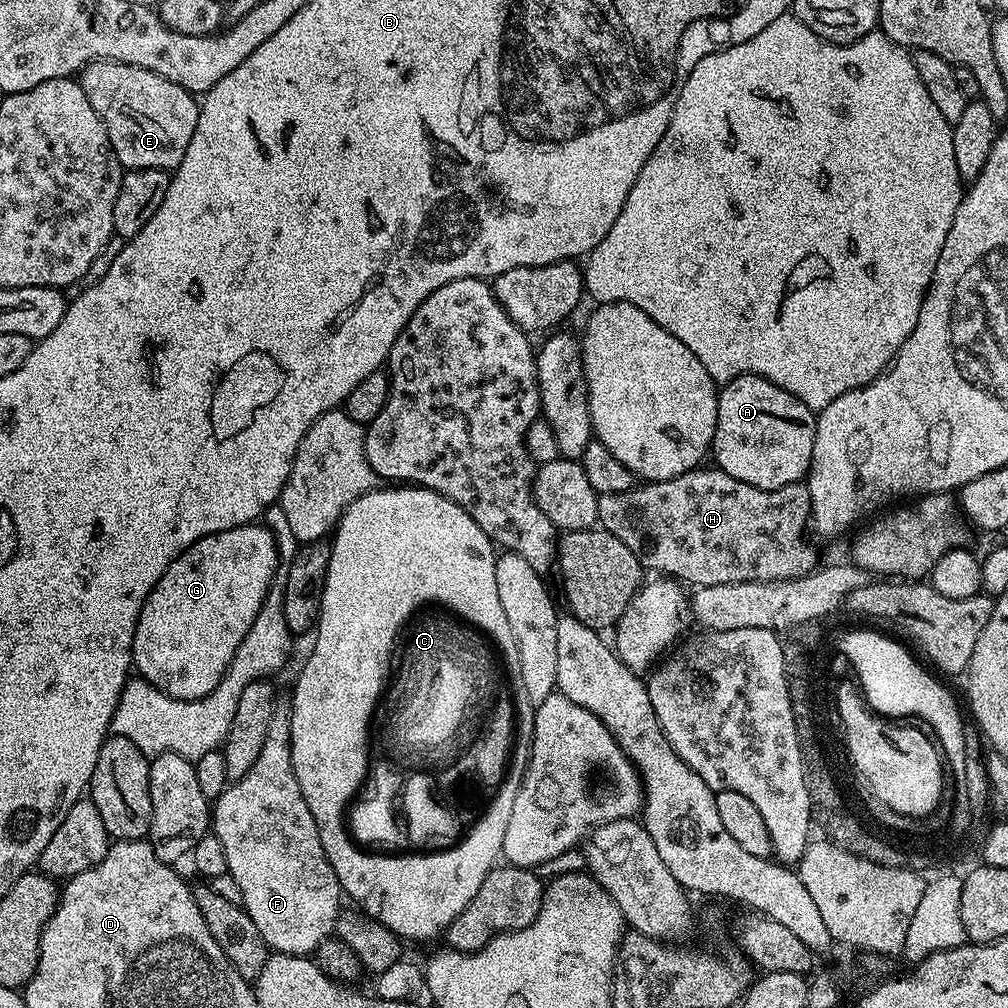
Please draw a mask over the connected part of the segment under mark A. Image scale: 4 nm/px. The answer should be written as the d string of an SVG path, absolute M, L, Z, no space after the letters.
M747 372L723 385L718 392L718 422L710 456L715 467L722 469L730 478L746 482L758 490L782 490L782 486L801 483L808 475L808 467L814 454L814 434L817 413L806 407L794 394L774 386L764 376Z

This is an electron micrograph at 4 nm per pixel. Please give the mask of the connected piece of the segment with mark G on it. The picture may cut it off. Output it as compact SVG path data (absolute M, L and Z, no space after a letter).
M260 522L215 532L194 542L194 546L186 549L166 574L162 574L142 606L132 643L135 671L170 698L197 700L210 694L224 677L234 650L242 646L242 638L246 638L250 626L254 626L254 618L258 618L258 610L262 610L280 563L280 551L276 549L272 532Z

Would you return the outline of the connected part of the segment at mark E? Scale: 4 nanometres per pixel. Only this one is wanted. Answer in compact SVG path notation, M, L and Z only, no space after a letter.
M96 60L80 69L78 79L90 106L102 118L118 162L125 169L162 168L174 170L194 138L200 106L197 97L182 86L133 64Z

